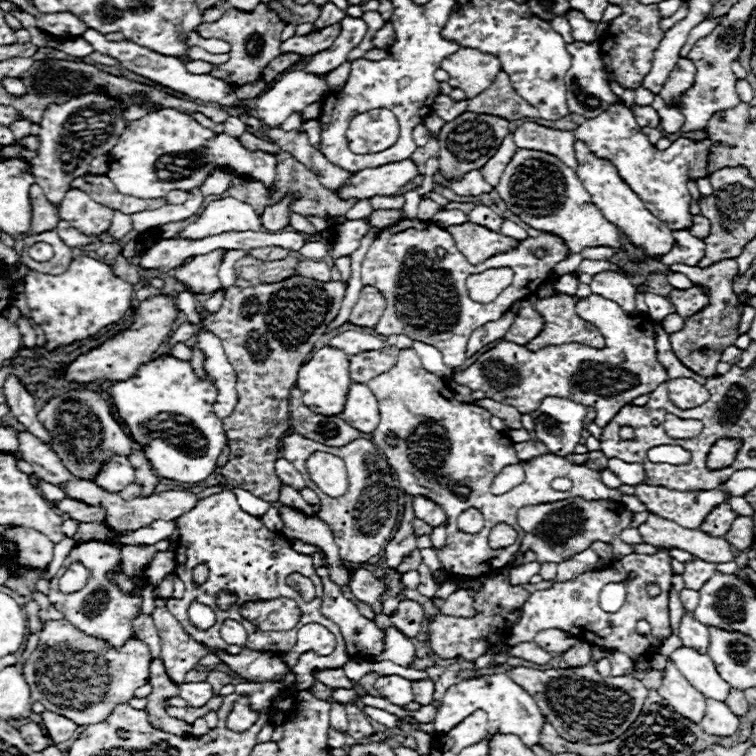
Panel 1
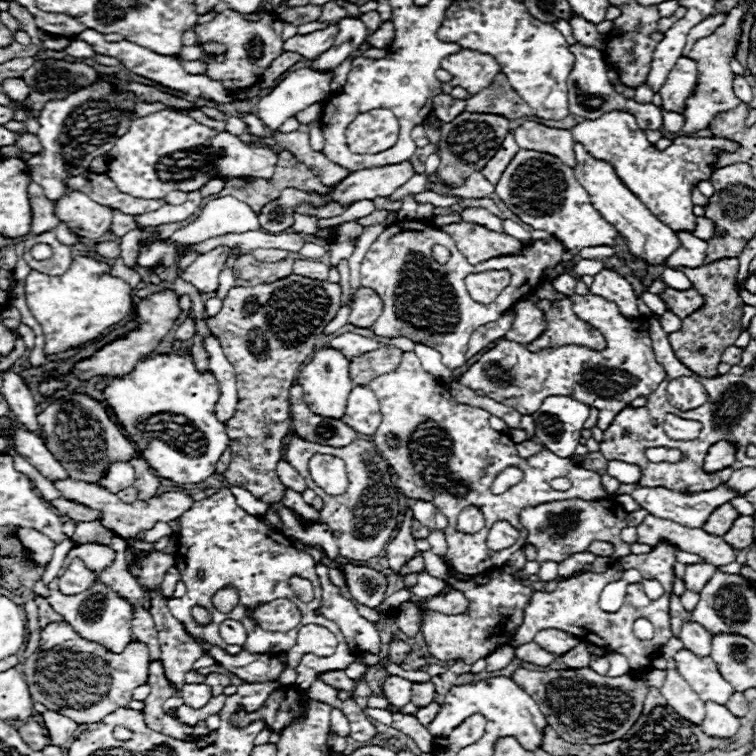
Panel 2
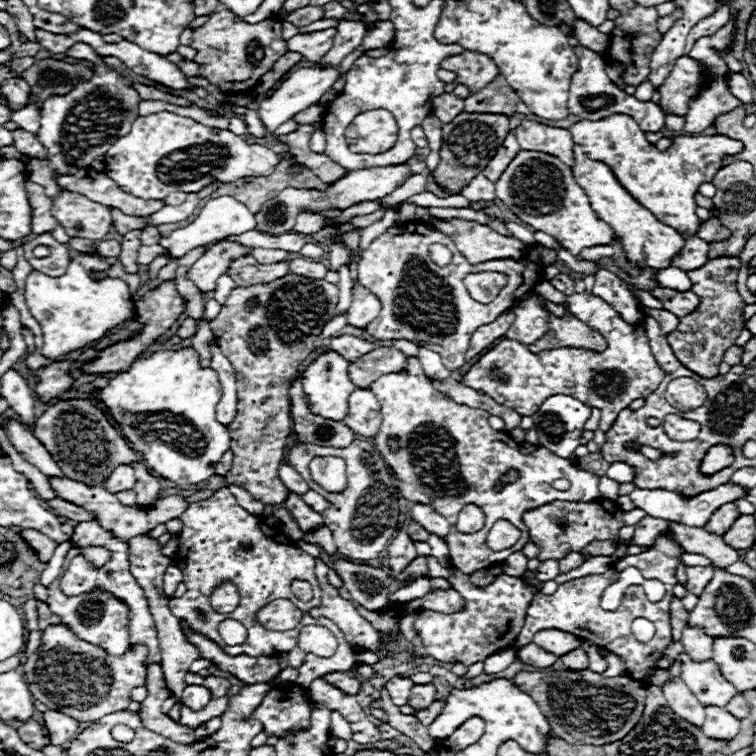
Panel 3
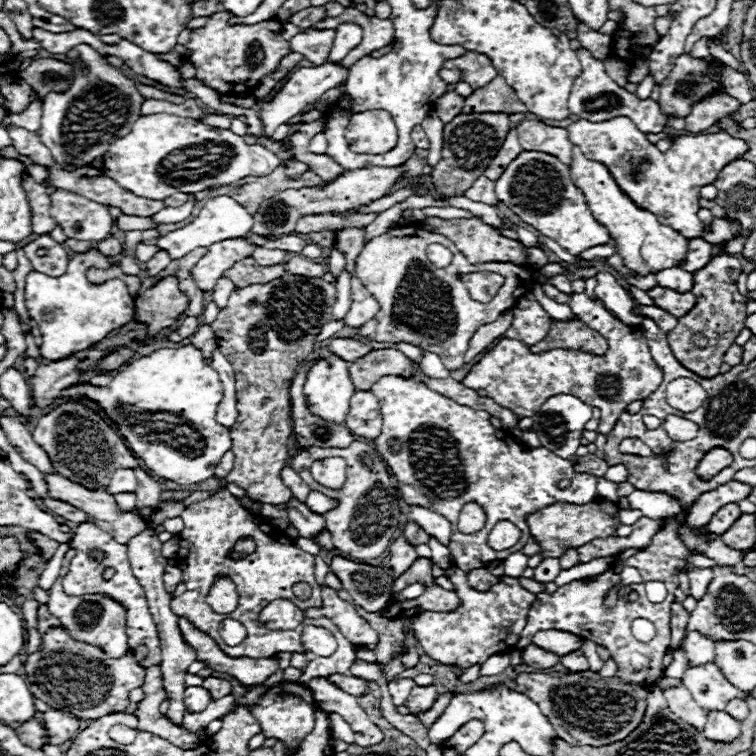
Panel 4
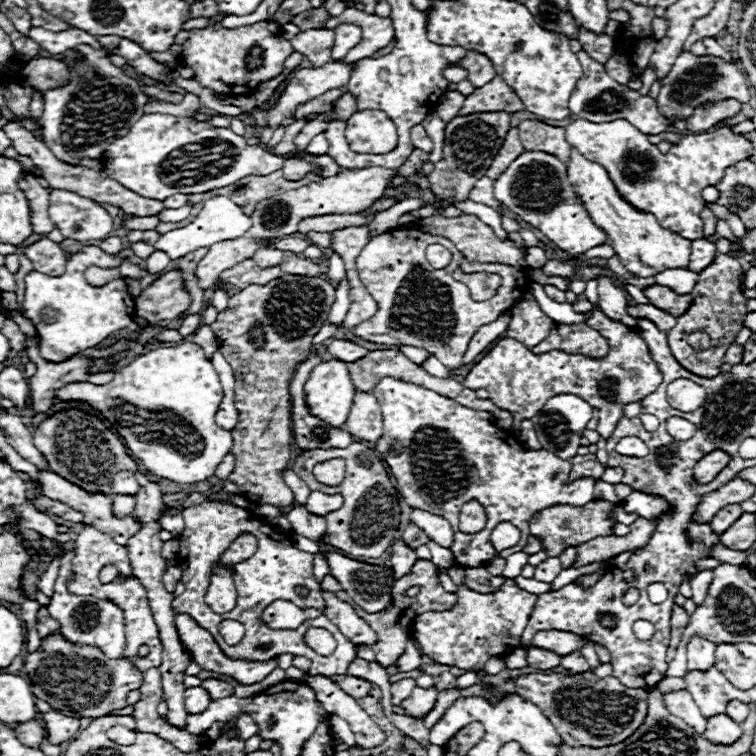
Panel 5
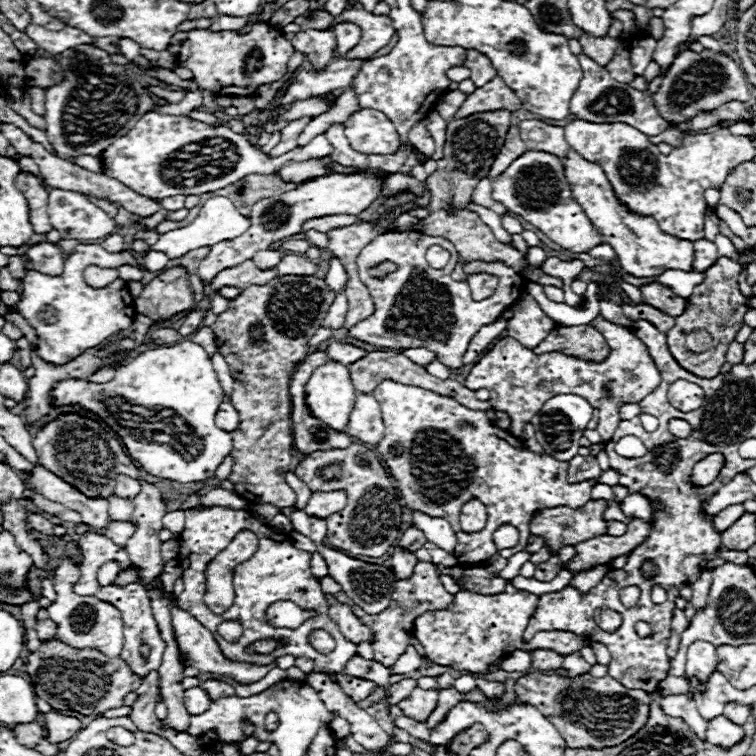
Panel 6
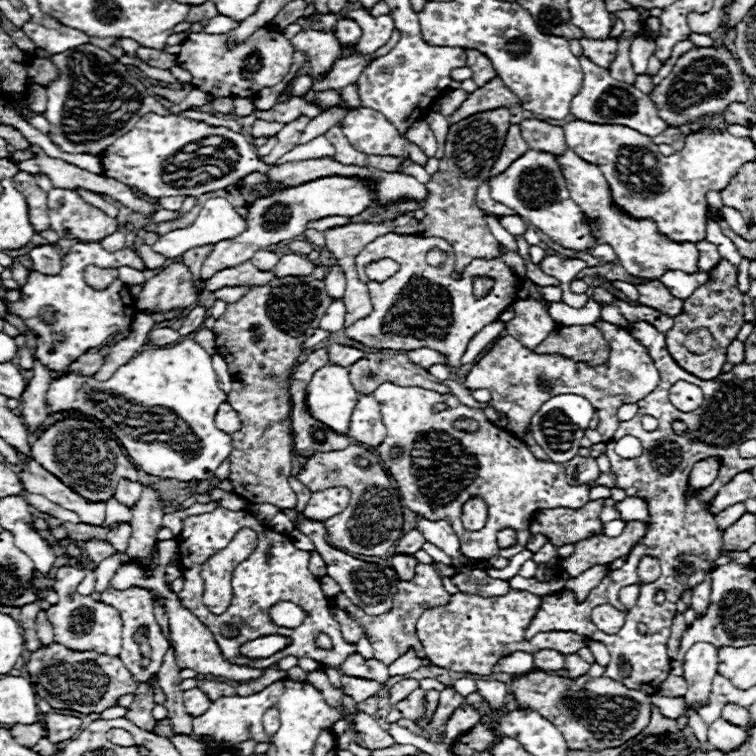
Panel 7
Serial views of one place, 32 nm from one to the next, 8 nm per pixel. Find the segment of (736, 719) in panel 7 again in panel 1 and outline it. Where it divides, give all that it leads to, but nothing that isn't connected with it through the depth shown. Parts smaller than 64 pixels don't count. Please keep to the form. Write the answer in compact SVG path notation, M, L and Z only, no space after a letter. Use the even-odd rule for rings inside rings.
M732 690L732 694L726 698L726 704L732 708L732 712L736 712L736 716L744 716L748 712L748 702L740 690Z

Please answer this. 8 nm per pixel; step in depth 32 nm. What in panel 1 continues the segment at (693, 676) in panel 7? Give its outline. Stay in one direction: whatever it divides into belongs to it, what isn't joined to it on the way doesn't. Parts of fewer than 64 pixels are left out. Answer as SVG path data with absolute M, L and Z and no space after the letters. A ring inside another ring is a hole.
M686 614L686 616L682 618L678 636L682 638L684 646L688 646L688 648L696 648L698 652L708 652L708 646L710 646L710 634L708 634L708 628L706 628L704 624L700 624L698 620L694 620L692 614Z

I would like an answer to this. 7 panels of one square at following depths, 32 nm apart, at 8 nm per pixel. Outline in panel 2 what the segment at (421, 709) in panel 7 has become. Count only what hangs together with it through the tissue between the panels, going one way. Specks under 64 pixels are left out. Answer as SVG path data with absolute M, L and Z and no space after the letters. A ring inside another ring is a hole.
M422 682L422 684L412 684L412 704L416 704L418 708L428 706L430 702L434 702L434 684L432 682Z

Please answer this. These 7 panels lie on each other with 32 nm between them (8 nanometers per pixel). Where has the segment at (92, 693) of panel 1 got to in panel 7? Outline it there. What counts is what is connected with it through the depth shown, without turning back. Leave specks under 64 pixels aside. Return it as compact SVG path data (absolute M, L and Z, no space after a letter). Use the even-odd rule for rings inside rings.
M56 642L32 652L28 656L26 670L32 676L36 694L42 700L46 700L52 708L76 710L82 714L104 712L106 708L116 706L116 700L120 696L132 694L138 688L138 684L132 680L132 674L124 668L120 658L104 656L94 650L76 652L76 650L64 648L62 644L56 644Z

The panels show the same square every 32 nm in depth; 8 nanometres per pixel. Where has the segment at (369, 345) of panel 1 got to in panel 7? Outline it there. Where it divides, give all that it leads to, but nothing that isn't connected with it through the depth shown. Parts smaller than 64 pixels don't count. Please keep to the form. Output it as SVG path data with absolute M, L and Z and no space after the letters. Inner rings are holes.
M332 344L328 346L328 356L330 356L330 364L340 364L344 368L352 366L356 360L365 357L365 352L350 348L350 346L340 346L340 344Z

